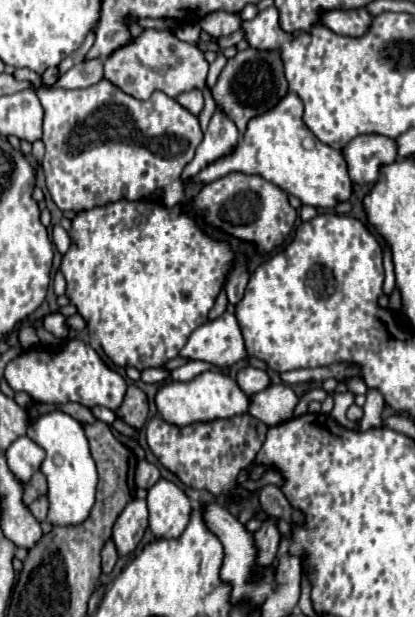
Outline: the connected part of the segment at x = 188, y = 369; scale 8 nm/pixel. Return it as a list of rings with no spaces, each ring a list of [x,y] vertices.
[[[186,362],[186,364],[178,366],[176,370],[172,370],[172,372],[170,372],[170,376],[172,376],[174,380],[182,380],[182,382],[186,382],[186,380],[192,380],[196,374],[200,374],[200,372],[204,372],[204,370],[218,370],[218,372],[226,372],[224,368],[212,368],[212,364]]]

